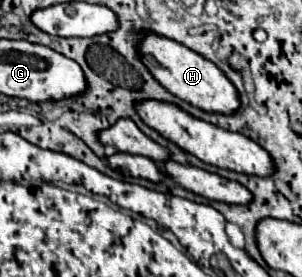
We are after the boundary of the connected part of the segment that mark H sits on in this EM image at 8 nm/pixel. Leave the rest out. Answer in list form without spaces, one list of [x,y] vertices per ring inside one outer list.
[[[144,32],[144,40],[140,44],[140,56],[154,78],[170,90],[174,96],[190,102],[192,106],[210,112],[210,114],[234,114],[240,108],[240,94],[236,86],[226,78],[226,74],[204,56],[192,52],[190,48],[182,46],[180,42],[168,40],[164,36],[156,36]]]

